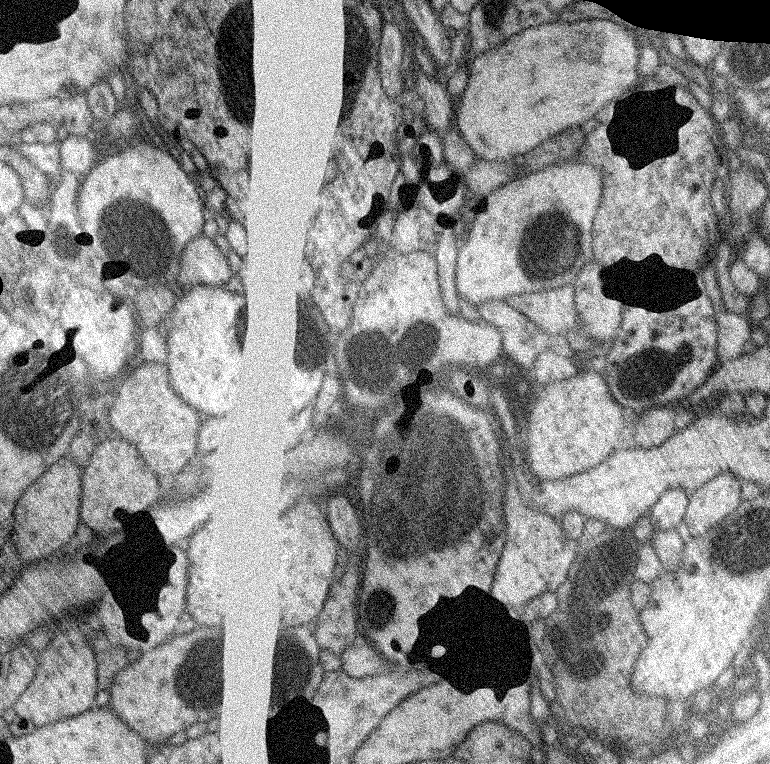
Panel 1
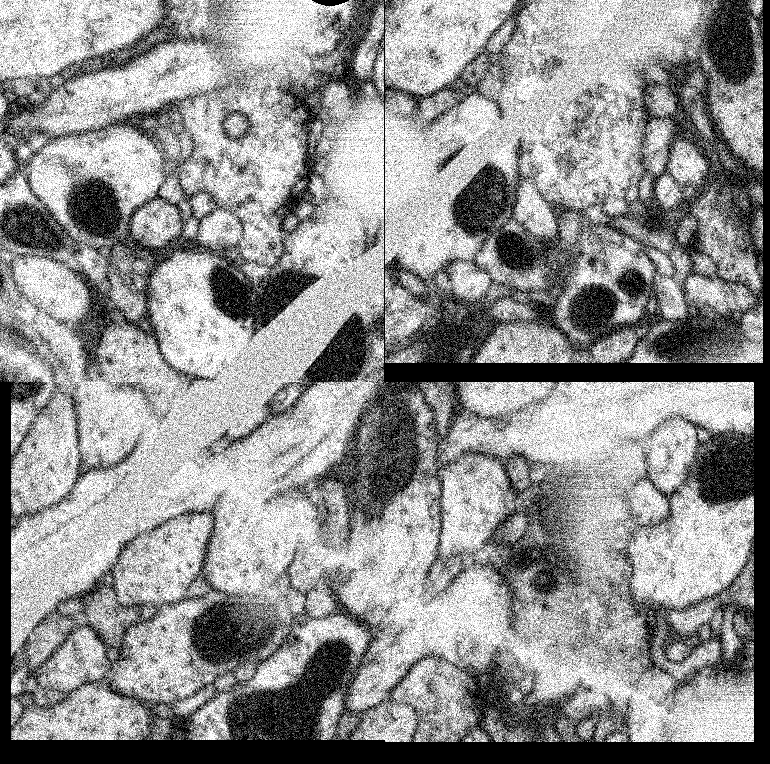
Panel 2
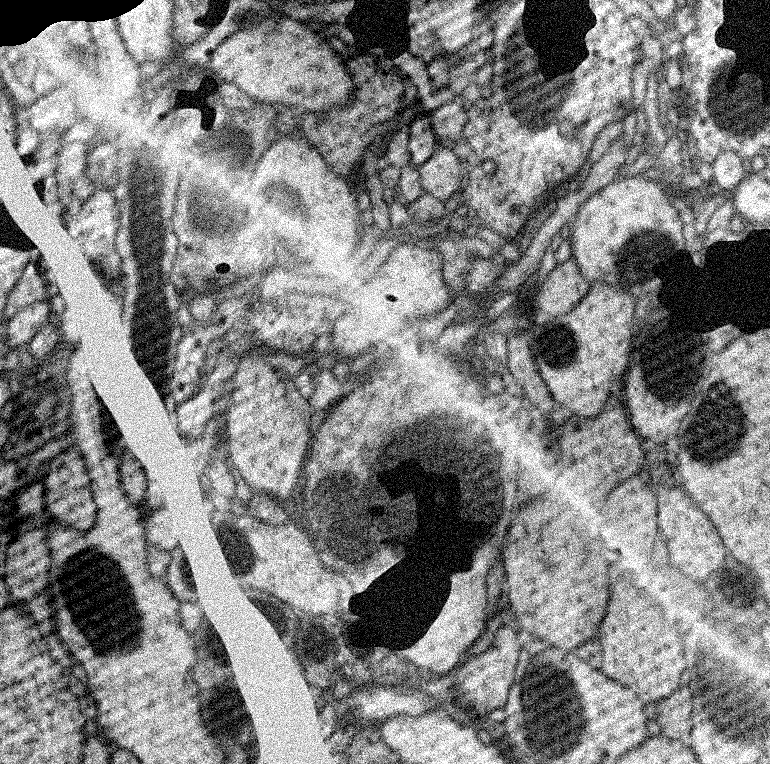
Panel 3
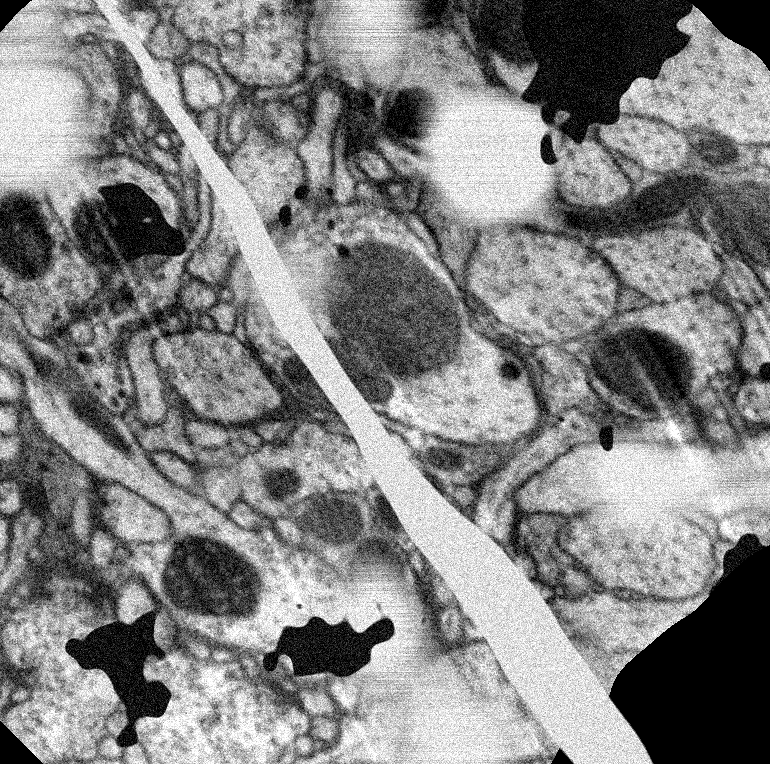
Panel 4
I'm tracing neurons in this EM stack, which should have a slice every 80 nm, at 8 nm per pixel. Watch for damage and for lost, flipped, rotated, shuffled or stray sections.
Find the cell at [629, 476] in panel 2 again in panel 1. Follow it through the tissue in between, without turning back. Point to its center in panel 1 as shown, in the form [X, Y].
[666, 514]

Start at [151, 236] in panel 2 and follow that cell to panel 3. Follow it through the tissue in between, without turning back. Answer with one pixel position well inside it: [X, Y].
[565, 287]

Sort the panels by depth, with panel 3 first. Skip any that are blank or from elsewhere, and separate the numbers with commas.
3, 4, 1, 2

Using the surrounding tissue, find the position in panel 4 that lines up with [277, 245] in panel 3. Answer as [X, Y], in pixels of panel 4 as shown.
[92, 256]

